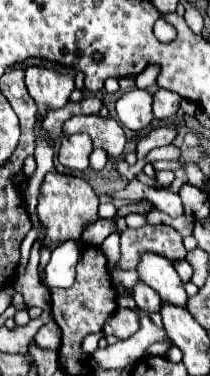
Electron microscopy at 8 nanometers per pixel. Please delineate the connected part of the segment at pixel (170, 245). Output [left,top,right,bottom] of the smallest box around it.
[121,225,185,269]

